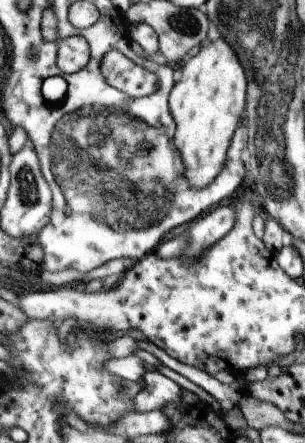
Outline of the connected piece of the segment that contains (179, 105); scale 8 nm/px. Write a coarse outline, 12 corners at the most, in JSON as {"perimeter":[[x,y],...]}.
{"perimeter":[[219,38],[170,94],[192,187],[222,174],[247,76]]}

